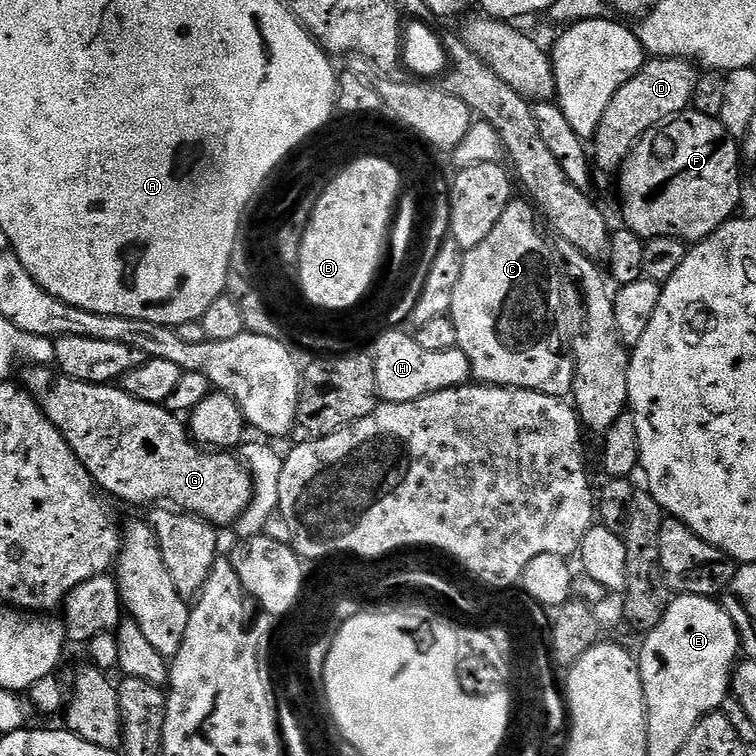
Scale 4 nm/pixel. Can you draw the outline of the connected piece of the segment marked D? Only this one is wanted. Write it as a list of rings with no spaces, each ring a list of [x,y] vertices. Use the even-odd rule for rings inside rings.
[[[679,58],[649,59],[640,72],[634,74],[634,78],[630,78],[630,82],[626,82],[626,86],[622,86],[622,90],[618,90],[618,94],[614,94],[614,98],[610,98],[610,106],[606,106],[606,114],[602,114],[602,122],[594,137],[595,167],[597,169],[598,167],[613,168],[613,170],[623,168],[624,161],[632,153],[632,147],[640,141],[645,132],[649,132],[651,128],[657,127],[661,122],[667,122],[672,117],[681,115],[692,104],[692,92],[696,88],[697,75],[697,69],[687,60]]]

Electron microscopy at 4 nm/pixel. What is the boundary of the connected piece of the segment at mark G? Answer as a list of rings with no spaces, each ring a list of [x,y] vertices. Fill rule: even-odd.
[[[28,364],[25,369],[22,387],[40,403],[46,418],[50,418],[62,438],[66,438],[70,450],[74,450],[82,466],[86,466],[92,476],[93,485],[109,497],[117,496],[128,504],[147,506],[157,502],[171,502],[177,509],[200,517],[213,526],[235,525],[250,506],[253,478],[241,457],[228,450],[205,450],[192,439],[185,421],[183,424],[180,421],[183,419],[177,413],[168,411],[163,404],[142,402],[120,386],[78,382],[69,376],[57,375],[52,384],[53,369],[48,366]]]

